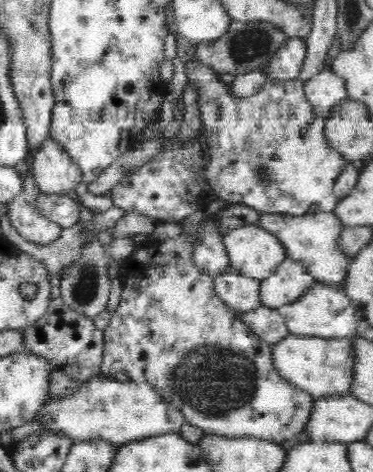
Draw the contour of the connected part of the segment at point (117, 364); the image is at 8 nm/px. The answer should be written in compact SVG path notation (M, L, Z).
M219 201L217 204L207 208L208 212L205 219L194 226L193 232L190 232L190 234L185 234L182 231L180 235L174 238L166 238L166 240L150 239L150 234L147 234L143 245L132 246L131 254L119 264L122 265L122 270L118 269L118 277L122 284L121 301L119 302L119 307L111 313L110 324L104 329L105 347L101 362L101 372L108 377L110 374L115 375L118 370L125 370L131 380L152 383L160 391L160 394L163 394L168 399L168 402L171 402L174 406L178 406L183 411L187 423L205 429L206 435L220 435L226 438L256 437L282 443L290 440L290 438L294 438L300 432L306 432L317 399L308 391L298 388L293 382L285 380L281 376L273 358L273 345L264 342L257 334L254 334L254 331L243 321L240 314L232 310L227 302L224 302L217 296L215 278L207 270L196 265L196 259L194 259L196 245L200 241L203 241L201 238L205 233L206 227L212 227L222 240L228 230L230 230L227 226L223 226L223 222L221 222L221 216L227 206L228 204L223 204Z

